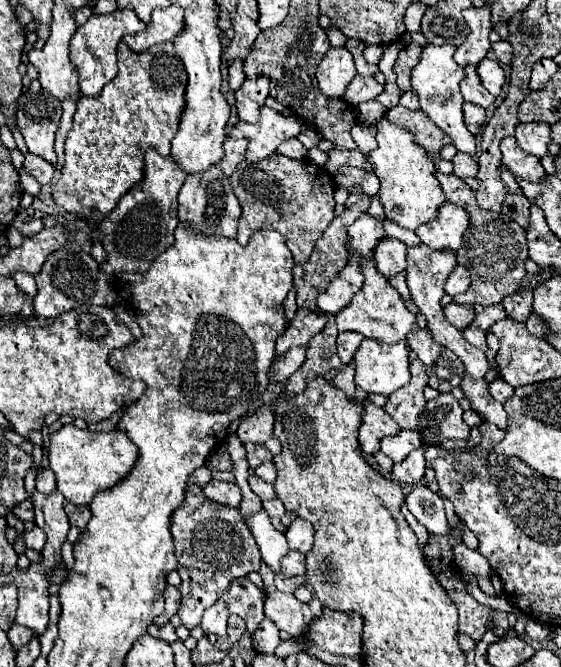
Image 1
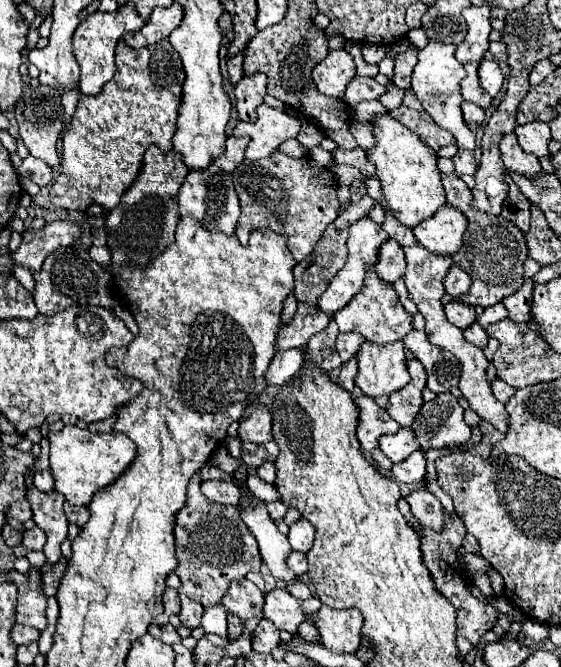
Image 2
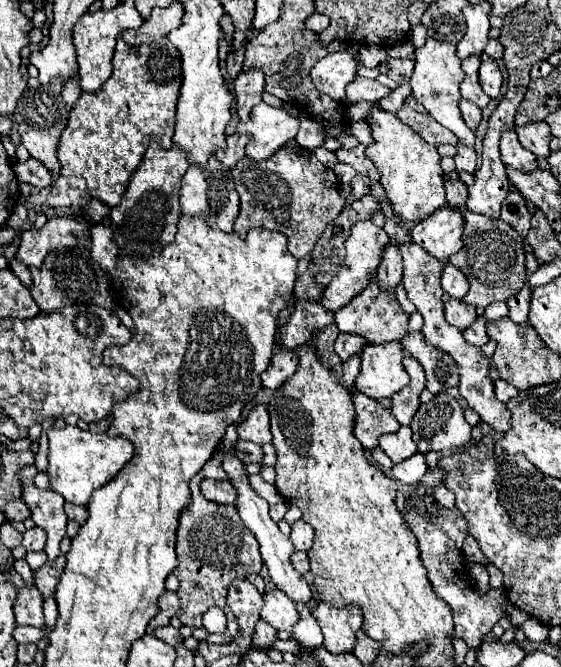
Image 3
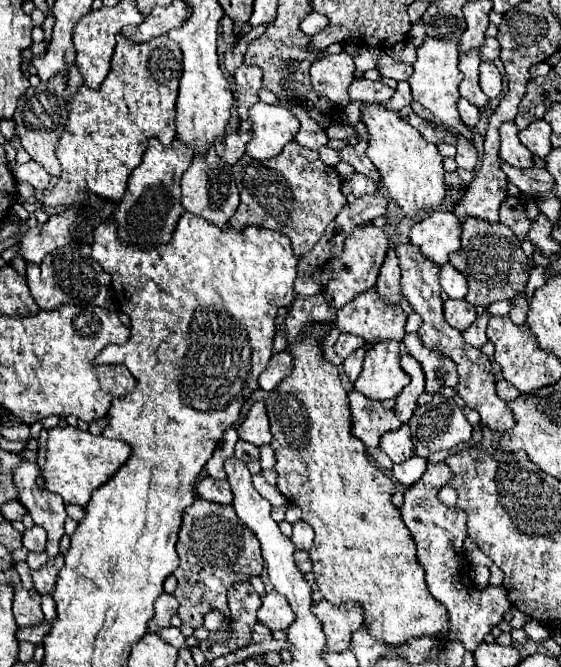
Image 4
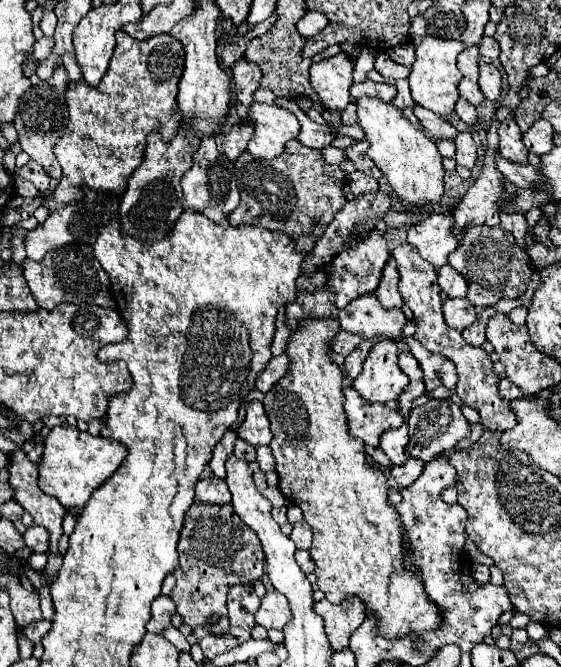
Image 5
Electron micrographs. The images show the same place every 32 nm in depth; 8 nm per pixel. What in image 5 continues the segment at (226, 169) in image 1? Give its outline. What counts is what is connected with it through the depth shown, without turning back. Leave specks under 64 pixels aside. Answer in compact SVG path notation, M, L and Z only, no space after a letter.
M238 124L230 132L226 132L218 138L220 144L222 144L222 150L224 150L224 154L228 156L230 162L234 162L246 150L246 142L252 138L250 130L252 130L252 126L244 128L242 124Z

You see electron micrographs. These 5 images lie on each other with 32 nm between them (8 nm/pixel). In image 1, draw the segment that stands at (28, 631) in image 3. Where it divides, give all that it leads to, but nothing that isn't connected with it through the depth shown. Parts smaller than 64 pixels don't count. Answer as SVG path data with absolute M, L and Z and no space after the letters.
M14 624L10 630L8 630L8 640L12 644L14 650L20 650L24 644L28 644L28 640L34 636L34 632L28 632L26 628L20 628L18 624Z

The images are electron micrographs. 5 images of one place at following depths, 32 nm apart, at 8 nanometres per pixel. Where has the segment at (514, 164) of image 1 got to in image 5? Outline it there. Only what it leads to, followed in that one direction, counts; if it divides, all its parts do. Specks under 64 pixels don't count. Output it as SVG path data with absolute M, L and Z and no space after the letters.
M502 120L500 128L500 156L512 164L528 164L528 150L520 140L520 128L514 120Z

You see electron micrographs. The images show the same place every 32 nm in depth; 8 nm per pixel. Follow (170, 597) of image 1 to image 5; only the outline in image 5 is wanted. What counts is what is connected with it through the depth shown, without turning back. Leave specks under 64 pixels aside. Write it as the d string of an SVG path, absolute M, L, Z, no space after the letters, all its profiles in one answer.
M158 596L152 604L152 618L146 626L148 632L154 632L154 634L160 634L164 628L170 626L170 616L176 612L176 604L170 596Z

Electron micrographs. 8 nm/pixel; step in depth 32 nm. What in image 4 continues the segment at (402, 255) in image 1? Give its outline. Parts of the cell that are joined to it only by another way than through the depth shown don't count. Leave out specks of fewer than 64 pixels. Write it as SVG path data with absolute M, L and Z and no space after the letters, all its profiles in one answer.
M388 248L388 254L380 266L376 288L382 292L388 302L400 302L400 262L394 248Z

